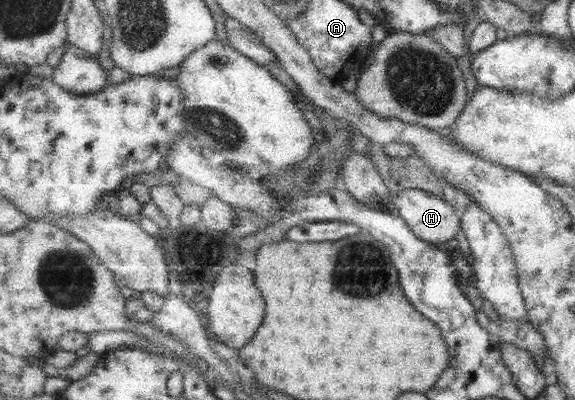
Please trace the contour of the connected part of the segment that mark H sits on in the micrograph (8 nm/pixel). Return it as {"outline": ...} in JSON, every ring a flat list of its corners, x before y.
{"outline":[[404,189,392,194,399,216,426,242,448,242,461,230,461,213,449,202,420,189]]}

